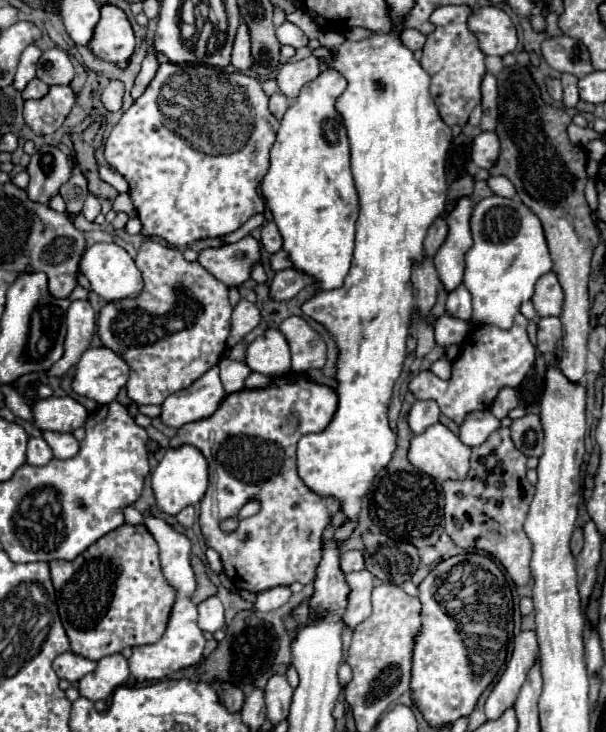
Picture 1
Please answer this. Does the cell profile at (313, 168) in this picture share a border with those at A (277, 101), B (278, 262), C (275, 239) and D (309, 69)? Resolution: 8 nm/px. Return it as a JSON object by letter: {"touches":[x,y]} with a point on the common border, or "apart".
{"A":{"touches":[285,111]},"B":{"touches":[289,256]},"C":{"touches":[279,231]},"D":{"touches":[304,85]}}

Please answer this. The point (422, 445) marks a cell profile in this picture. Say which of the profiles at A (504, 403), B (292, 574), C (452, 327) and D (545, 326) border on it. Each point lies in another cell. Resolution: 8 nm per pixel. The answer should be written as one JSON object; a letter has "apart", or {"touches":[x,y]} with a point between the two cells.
{"A":"apart","B":"apart","C":"apart","D":"apart"}

